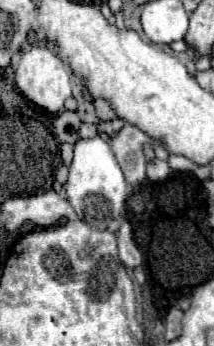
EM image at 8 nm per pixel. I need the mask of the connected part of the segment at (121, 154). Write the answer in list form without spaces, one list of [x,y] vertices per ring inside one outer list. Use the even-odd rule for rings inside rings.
[[[125,124],[125,128],[115,136],[115,140],[111,140],[113,154],[129,184],[145,180],[145,156],[141,148],[145,142],[153,144],[155,140],[131,124]]]

